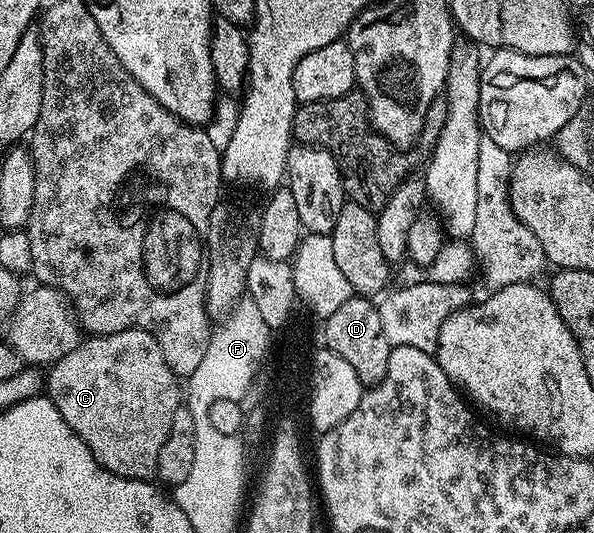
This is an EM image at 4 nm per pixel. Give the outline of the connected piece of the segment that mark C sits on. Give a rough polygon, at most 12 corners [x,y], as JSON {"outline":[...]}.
{"outline":[[137,327],[85,338],[46,397],[110,473],[156,479],[181,380]]}

